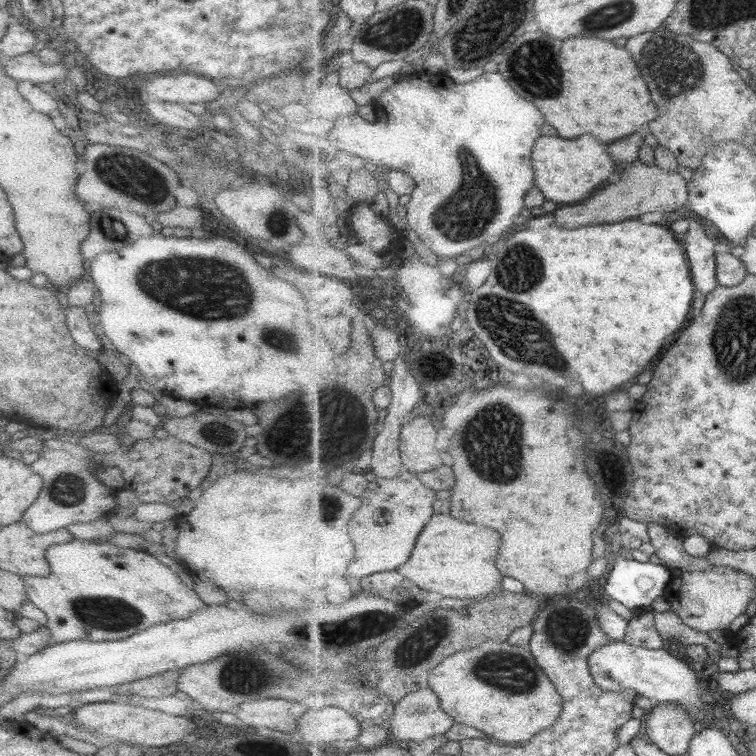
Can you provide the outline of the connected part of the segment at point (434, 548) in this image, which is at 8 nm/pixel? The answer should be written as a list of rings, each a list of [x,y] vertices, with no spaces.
[[[435,513],[430,520],[430,523],[427,524],[427,526],[423,529],[423,532],[419,535],[419,538],[417,539],[417,544],[415,544],[415,550],[413,550],[413,556],[411,556],[411,558],[409,558],[409,562],[407,562],[407,564],[403,564],[403,566],[401,566],[401,568],[399,568],[399,572],[401,572],[401,574],[403,574],[403,576],[405,576],[405,578],[409,578],[409,580],[411,580],[411,583],[417,584],[417,586],[419,586],[419,588],[423,588],[423,590],[435,590],[435,592],[441,592],[441,594],[443,594],[443,596],[437,596],[437,597],[443,597],[443,598],[465,598],[465,599],[480,599],[480,598],[487,598],[488,596],[490,596],[493,593],[493,590],[495,590],[495,588],[500,588],[500,584],[501,584],[501,580],[503,580],[503,574],[501,572],[499,572],[499,568],[497,568],[497,554],[499,554],[499,548],[501,548],[501,542],[502,542],[502,534],[500,532],[497,532],[495,529],[491,528],[491,527],[487,527],[478,523],[468,523],[462,520],[459,520],[455,517],[453,517],[451,514],[439,514],[439,513]]]

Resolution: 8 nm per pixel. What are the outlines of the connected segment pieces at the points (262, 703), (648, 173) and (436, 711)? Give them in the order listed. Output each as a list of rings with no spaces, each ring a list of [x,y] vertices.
[[[265,698],[265,700],[249,700],[239,704],[237,718],[247,726],[265,726],[273,730],[291,730],[295,728],[295,720],[305,712],[305,706],[299,702]]]
[[[635,161],[589,199],[572,207],[561,208],[554,218],[567,228],[579,228],[589,224],[615,224],[623,220],[638,219],[647,212],[673,214],[675,211],[686,211],[689,195],[688,181],[679,172]]]
[[[430,687],[409,694],[402,694],[402,699],[397,702],[393,714],[386,721],[391,741],[401,745],[404,745],[406,741],[420,743],[431,736],[445,734],[451,730],[451,726],[455,723],[454,718],[451,718],[443,710],[438,695]]]

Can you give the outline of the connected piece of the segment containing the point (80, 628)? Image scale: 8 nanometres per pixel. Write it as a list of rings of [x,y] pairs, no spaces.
[[[73,540],[45,549],[45,561],[49,565],[47,577],[25,576],[22,580],[27,600],[45,613],[45,627],[50,631],[51,639],[55,643],[124,639],[155,624],[189,618],[193,612],[206,607],[175,572],[163,566],[151,554],[137,552],[135,549],[119,548],[108,542]]]

